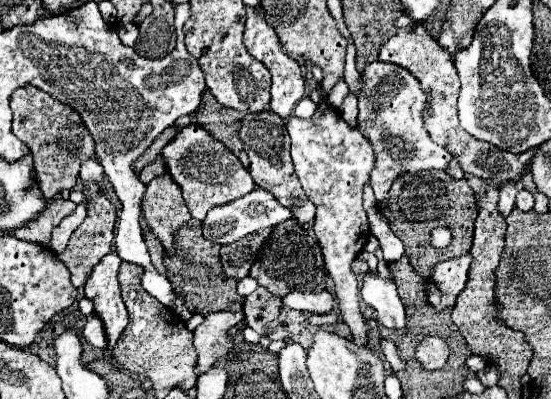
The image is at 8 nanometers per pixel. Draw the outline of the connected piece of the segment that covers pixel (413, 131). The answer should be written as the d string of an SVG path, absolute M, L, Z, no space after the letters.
M376 60L364 68L362 80L364 90L358 98L358 128L370 138L378 154L370 184L376 200L382 202L398 176L416 174L420 170L446 170L452 154L430 140L430 134L424 128L424 110L428 104L426 92L410 70Z

